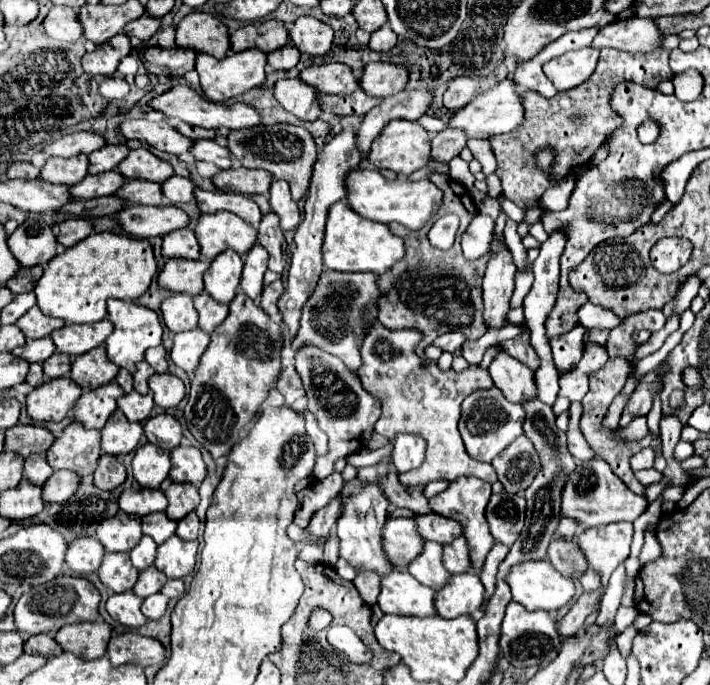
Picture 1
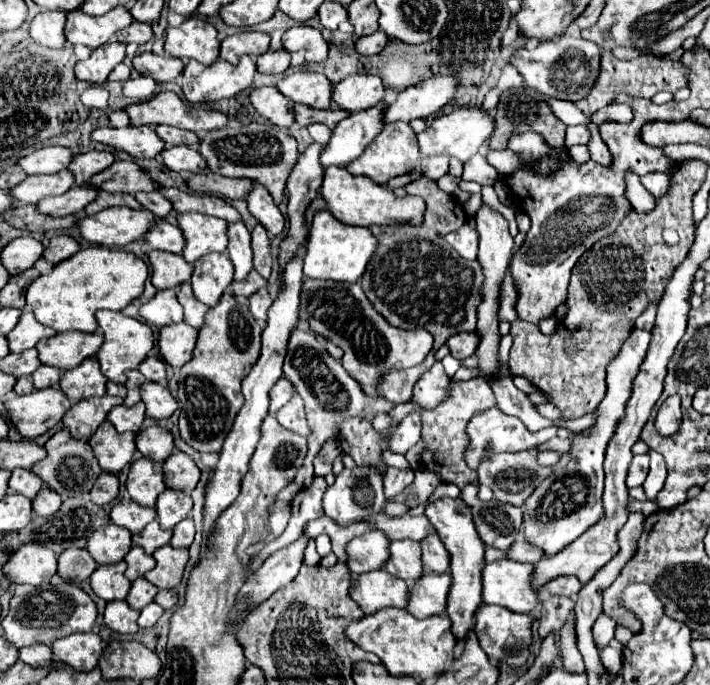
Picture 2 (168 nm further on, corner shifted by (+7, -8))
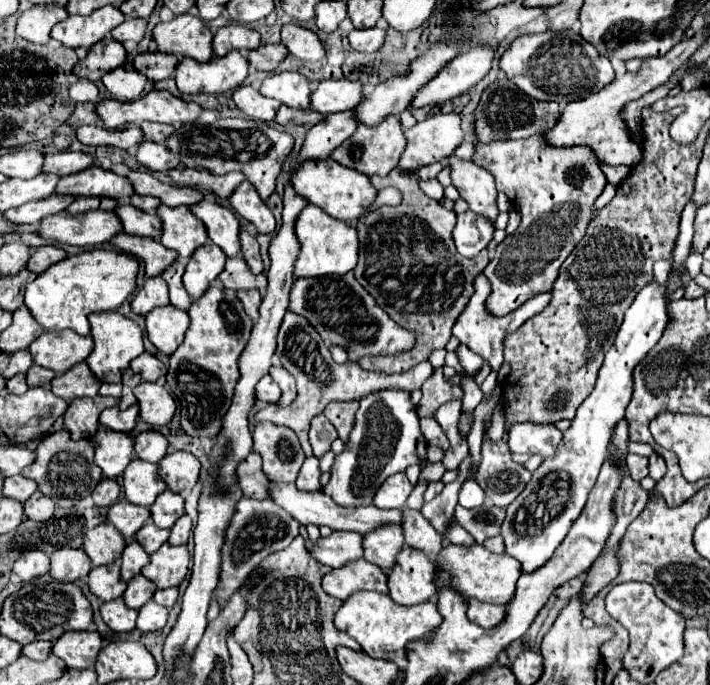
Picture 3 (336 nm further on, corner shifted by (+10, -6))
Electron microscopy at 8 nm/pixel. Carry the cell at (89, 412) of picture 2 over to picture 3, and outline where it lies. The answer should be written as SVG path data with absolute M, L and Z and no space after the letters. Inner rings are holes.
M84 397L84 399L74 399L68 405L68 411L64 413L64 427L70 431L72 439L90 439L92 433L98 429L98 415L108 409L118 405L116 397Z

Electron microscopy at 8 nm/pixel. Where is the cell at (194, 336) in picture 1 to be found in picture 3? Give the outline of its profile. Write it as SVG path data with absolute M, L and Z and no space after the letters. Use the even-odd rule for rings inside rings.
M174 305L156 307L144 315L146 335L156 345L158 351L172 355L176 347L182 343L184 333L190 325L190 317L186 311L176 309Z

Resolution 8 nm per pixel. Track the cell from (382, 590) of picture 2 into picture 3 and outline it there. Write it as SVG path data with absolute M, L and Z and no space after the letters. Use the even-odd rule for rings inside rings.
M356 559L348 561L348 565L342 565L340 569L332 569L330 573L324 575L322 587L328 595L338 597L338 599L348 599L354 591L378 591L378 593L388 593L386 585L386 575L382 569L376 565Z

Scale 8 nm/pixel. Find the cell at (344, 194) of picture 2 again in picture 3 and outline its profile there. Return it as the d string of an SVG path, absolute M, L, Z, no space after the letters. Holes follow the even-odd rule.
M330 157L326 161L302 161L298 169L292 173L290 183L298 195L302 195L308 203L318 205L330 217L340 221L356 221L376 199L376 189L370 179L362 173L356 173Z

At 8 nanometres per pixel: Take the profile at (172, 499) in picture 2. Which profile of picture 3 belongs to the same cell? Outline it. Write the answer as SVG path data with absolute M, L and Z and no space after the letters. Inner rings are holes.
M164 491L160 497L156 497L154 505L150 507L150 517L156 527L160 529L170 529L176 519L184 515L184 499L178 493Z

